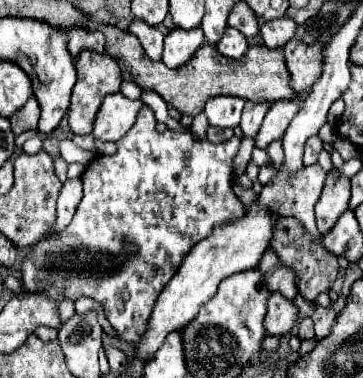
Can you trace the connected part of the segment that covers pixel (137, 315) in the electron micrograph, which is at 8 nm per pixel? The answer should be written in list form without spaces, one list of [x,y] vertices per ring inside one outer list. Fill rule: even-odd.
[[[144,105],[134,127],[116,143],[116,147],[114,155],[96,155],[94,161],[90,161],[82,175],[84,197],[72,223],[60,235],[48,235],[32,247],[22,263],[22,283],[28,291],[40,291],[54,301],[62,301],[64,297],[76,301],[80,295],[98,301],[104,307],[104,315],[114,327],[116,337],[136,345],[148,329],[148,319],[158,295],[170,277],[174,277],[186,253],[208,237],[216,223],[242,217],[244,205],[232,193],[232,159],[240,147],[240,139],[232,137],[214,145],[208,139],[194,141],[184,129],[166,129],[164,133],[158,133],[154,113]],[[150,205],[156,205],[160,215],[152,211]],[[122,237],[138,245],[138,253],[130,259],[122,255]]]

